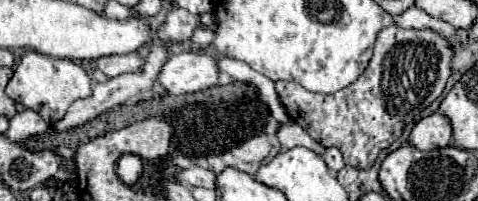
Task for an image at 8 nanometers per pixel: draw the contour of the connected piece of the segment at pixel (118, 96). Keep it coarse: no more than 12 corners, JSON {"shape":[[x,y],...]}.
{"shape":[[156,40],[142,72],[94,84],[68,110],[68,130],[156,84],[168,44]]}

